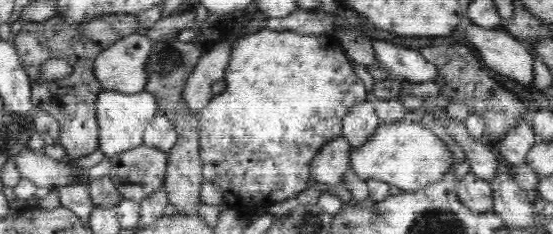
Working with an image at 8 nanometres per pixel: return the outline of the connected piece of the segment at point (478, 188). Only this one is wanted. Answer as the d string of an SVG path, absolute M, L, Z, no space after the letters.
M467 173L457 183L457 194L462 204L475 213L491 212L494 209L493 191L487 181Z

